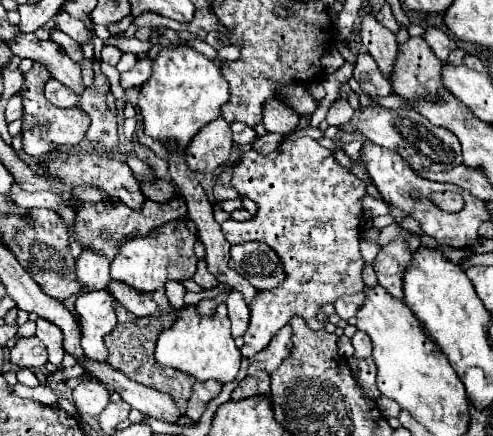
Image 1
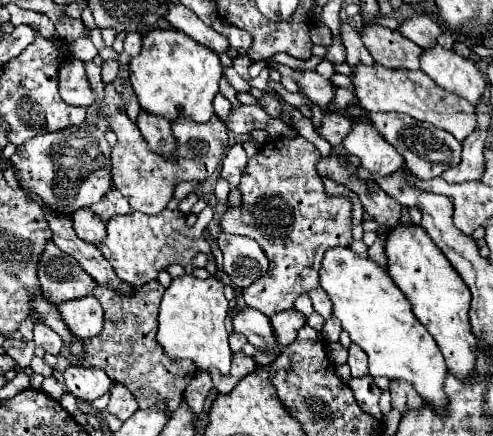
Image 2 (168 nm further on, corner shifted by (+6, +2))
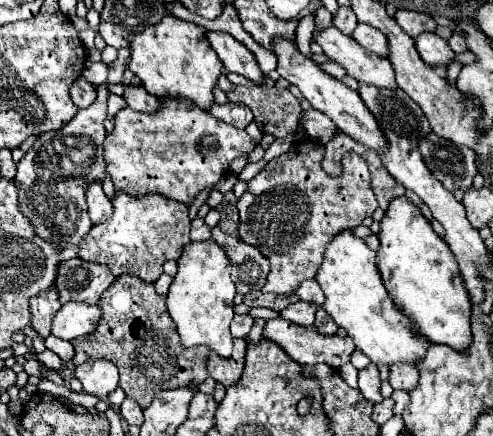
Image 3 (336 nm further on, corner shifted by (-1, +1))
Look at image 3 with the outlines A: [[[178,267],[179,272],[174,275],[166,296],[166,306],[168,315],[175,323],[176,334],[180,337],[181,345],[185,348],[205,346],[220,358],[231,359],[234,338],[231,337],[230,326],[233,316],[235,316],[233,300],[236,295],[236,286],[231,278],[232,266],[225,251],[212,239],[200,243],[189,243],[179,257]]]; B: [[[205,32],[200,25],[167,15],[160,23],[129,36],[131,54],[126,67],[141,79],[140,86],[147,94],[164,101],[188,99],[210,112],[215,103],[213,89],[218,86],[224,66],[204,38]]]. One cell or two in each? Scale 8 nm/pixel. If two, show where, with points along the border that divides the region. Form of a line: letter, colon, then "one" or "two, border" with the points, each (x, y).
A: one
B: one

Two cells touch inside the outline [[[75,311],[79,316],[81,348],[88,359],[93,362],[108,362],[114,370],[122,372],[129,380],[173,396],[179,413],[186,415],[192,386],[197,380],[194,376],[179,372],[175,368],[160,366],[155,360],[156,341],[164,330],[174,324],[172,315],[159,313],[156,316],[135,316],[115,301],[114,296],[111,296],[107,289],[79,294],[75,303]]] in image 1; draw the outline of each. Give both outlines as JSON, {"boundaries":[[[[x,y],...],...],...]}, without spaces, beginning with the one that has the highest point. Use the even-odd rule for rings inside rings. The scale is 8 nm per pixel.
{"boundaries":[[[[107,289],[85,292],[76,299],[81,348],[93,362],[107,362],[107,349],[103,339],[116,327],[114,301],[114,296]]],[[[114,301],[114,310],[117,317],[116,327],[103,339],[107,349],[108,364],[117,372],[122,372],[129,380],[173,396],[175,405],[178,405],[179,413],[186,415],[187,403],[192,395],[192,386],[197,380],[194,376],[179,372],[175,368],[160,366],[155,360],[156,341],[164,330],[172,327],[174,317],[168,313],[138,317],[132,312],[128,312],[118,301]]]]}

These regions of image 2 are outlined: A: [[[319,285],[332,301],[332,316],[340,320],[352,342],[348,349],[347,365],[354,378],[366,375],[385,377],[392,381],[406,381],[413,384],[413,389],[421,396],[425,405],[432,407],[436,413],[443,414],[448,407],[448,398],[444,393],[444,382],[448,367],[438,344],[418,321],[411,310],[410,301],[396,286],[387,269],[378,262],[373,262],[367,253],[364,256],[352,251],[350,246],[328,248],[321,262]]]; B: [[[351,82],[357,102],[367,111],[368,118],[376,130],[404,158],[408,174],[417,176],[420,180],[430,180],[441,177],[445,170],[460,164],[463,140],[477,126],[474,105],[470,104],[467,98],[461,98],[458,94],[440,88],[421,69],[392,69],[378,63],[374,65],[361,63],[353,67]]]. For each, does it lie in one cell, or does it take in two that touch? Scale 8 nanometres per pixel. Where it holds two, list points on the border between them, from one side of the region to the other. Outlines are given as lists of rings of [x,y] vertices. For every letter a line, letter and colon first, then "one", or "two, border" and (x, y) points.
A: two, border (352, 343), (355, 343), (367, 356), (369, 374)
B: two, border (367, 112), (392, 110), (406, 113), (416, 119), (427, 121), (449, 131), (461, 143)

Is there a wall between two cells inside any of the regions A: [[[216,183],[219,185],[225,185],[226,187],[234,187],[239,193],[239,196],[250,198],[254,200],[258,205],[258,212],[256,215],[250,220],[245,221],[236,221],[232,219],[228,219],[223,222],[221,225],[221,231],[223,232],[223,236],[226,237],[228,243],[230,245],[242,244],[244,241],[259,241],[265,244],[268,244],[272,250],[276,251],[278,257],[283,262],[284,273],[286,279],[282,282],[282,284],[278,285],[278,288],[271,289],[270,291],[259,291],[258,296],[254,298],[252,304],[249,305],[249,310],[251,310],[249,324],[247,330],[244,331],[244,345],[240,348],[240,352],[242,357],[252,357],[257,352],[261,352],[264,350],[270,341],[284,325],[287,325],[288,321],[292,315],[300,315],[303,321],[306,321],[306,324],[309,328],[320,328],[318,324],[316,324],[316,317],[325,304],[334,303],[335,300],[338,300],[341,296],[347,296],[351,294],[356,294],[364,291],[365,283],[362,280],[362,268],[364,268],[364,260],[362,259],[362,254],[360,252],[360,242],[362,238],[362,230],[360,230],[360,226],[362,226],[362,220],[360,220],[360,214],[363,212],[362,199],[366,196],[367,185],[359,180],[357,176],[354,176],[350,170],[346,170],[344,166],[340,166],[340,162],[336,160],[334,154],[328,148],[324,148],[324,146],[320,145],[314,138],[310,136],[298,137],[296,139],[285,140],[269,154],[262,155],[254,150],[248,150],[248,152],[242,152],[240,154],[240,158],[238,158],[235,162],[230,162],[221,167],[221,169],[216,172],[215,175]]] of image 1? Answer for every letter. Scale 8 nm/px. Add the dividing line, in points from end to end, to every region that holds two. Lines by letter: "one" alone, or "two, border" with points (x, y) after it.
A: one

